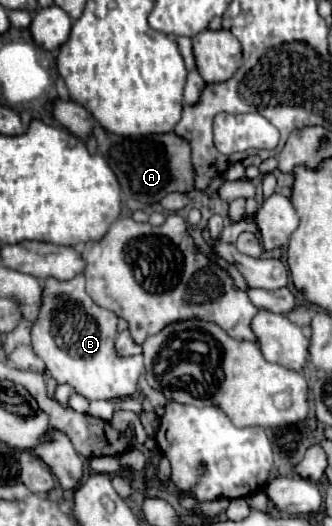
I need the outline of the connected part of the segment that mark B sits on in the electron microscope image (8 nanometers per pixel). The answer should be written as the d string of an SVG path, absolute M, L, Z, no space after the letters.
M79 274L69 282L47 280L43 290L43 308L39 312L39 320L31 330L33 350L45 362L47 372L57 380L57 384L71 384L81 396L87 400L111 400L111 398L125 398L133 396L137 390L139 372L145 372L142 354L131 358L117 358L115 356L115 342L117 336L117 316L105 308L99 308L91 296L85 292L85 276Z

